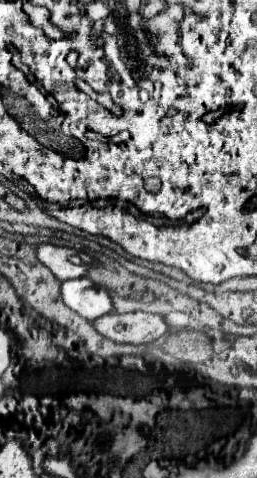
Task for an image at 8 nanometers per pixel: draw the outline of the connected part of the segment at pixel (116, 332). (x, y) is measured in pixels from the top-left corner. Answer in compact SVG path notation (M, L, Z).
M112 312L94 320L94 326L102 336L120 344L150 344L170 330L164 316L150 312Z

